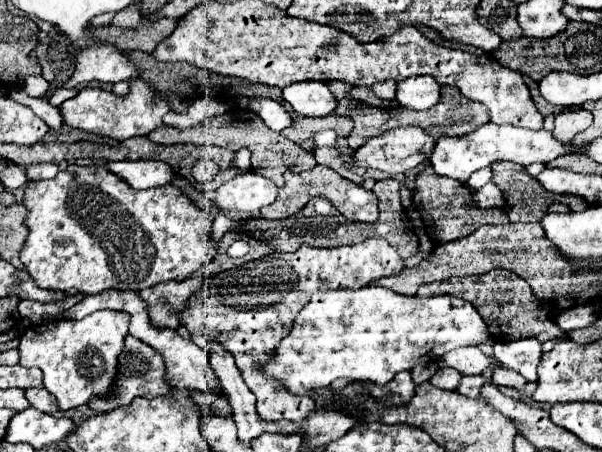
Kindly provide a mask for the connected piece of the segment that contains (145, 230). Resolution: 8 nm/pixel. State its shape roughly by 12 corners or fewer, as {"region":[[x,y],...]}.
{"region":[[107,168],[29,182],[21,262],[39,288],[185,280],[213,218]]}

